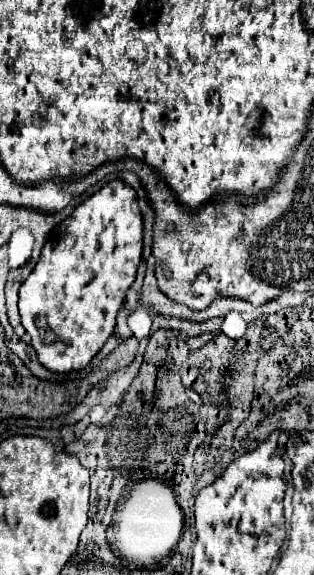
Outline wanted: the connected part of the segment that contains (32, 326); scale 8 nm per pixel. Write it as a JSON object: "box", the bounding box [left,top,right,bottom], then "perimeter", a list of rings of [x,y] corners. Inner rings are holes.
{"box":[20,180,142,372],"perimeter":[[[112,180],[96,194],[86,198],[60,224],[58,242],[46,242],[32,274],[20,286],[20,318],[30,334],[30,344],[36,350],[40,364],[52,372],[82,370],[90,364],[96,352],[104,346],[116,326],[116,314],[122,308],[126,290],[136,278],[136,268],[142,260],[142,214],[136,192],[122,180]]]}

